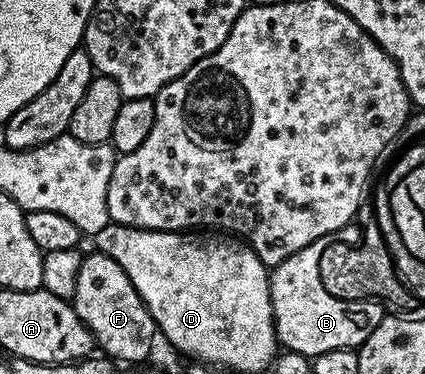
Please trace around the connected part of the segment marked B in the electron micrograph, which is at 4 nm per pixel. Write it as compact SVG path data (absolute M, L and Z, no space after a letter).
M317 240L304 246L304 250L292 253L287 260L280 262L270 272L270 297L274 311L274 329L278 335L279 345L285 351L299 352L311 358L324 354L328 350L340 350L341 348L357 350L361 348L364 341L372 334L372 330L376 330L376 326L384 315L383 305L377 299L374 299L375 301L372 298L341 301L340 298L334 298L328 294L327 290L324 290L324 285L321 282L324 269L319 265L319 257L326 243L326 240Z

